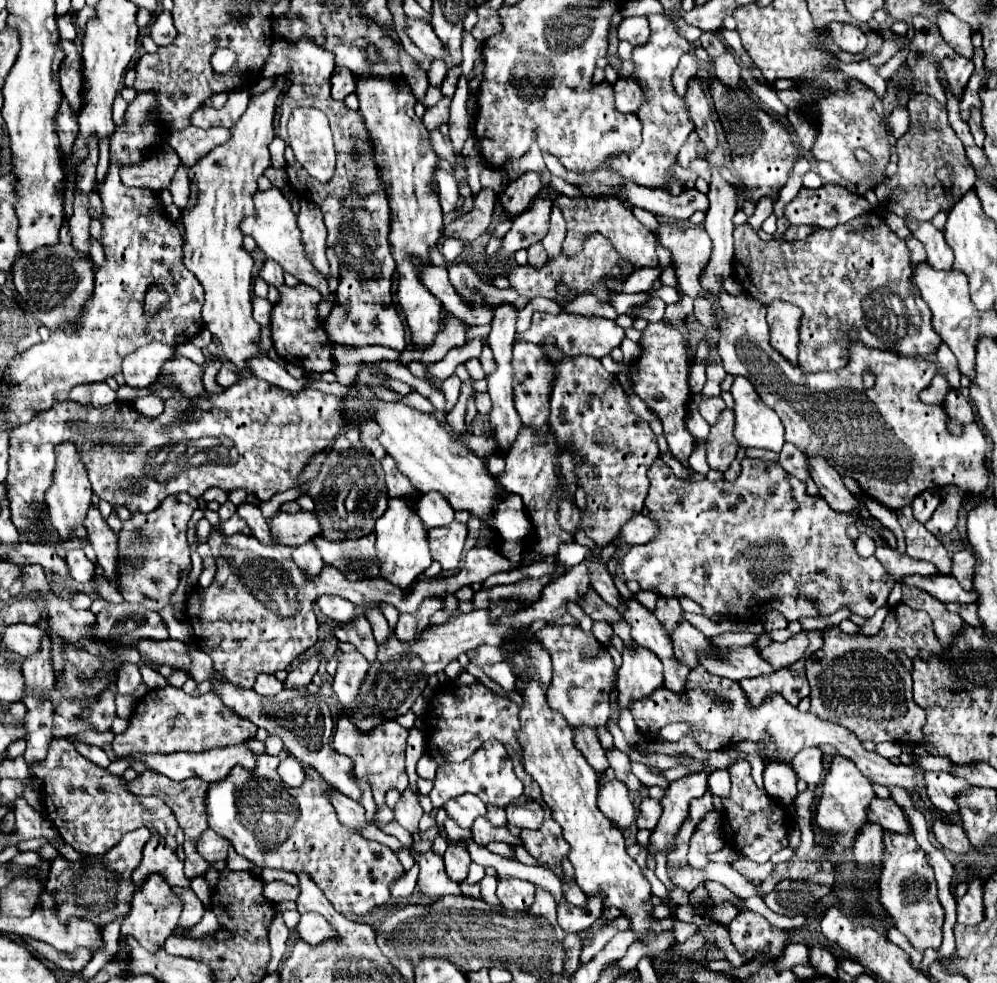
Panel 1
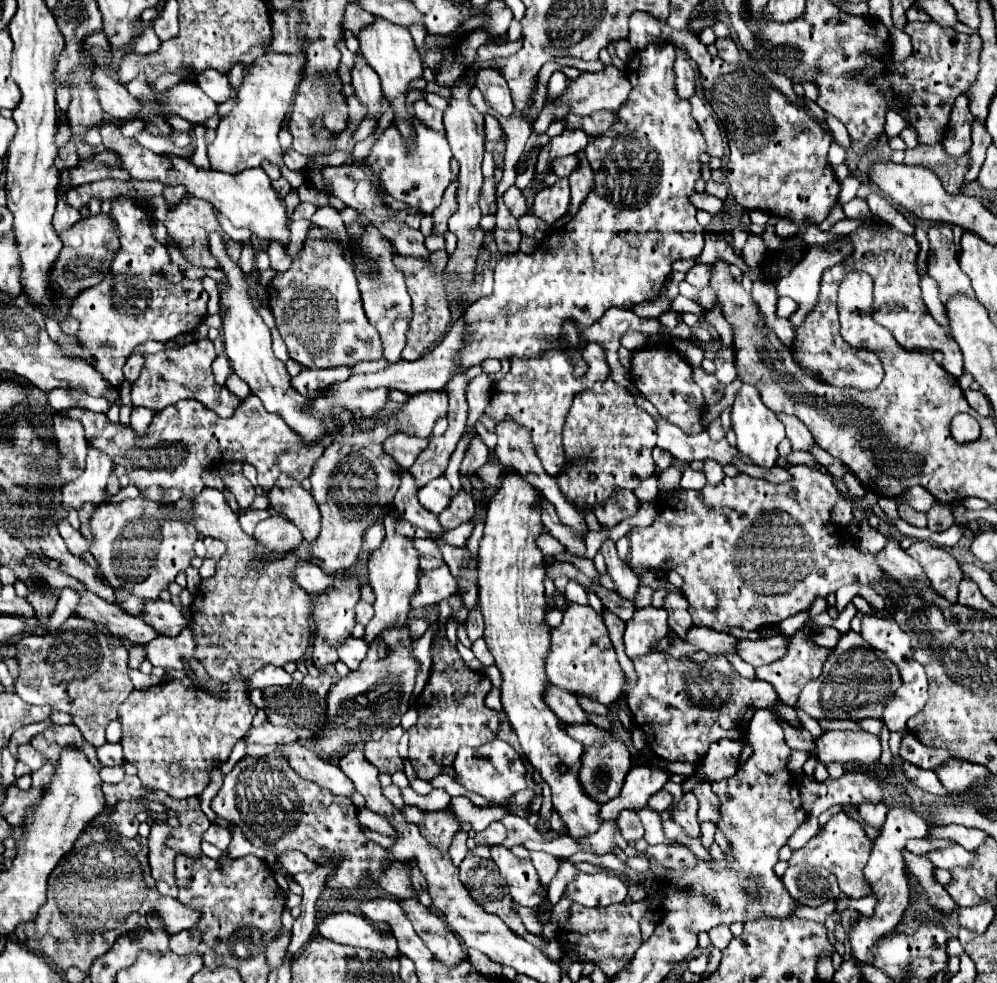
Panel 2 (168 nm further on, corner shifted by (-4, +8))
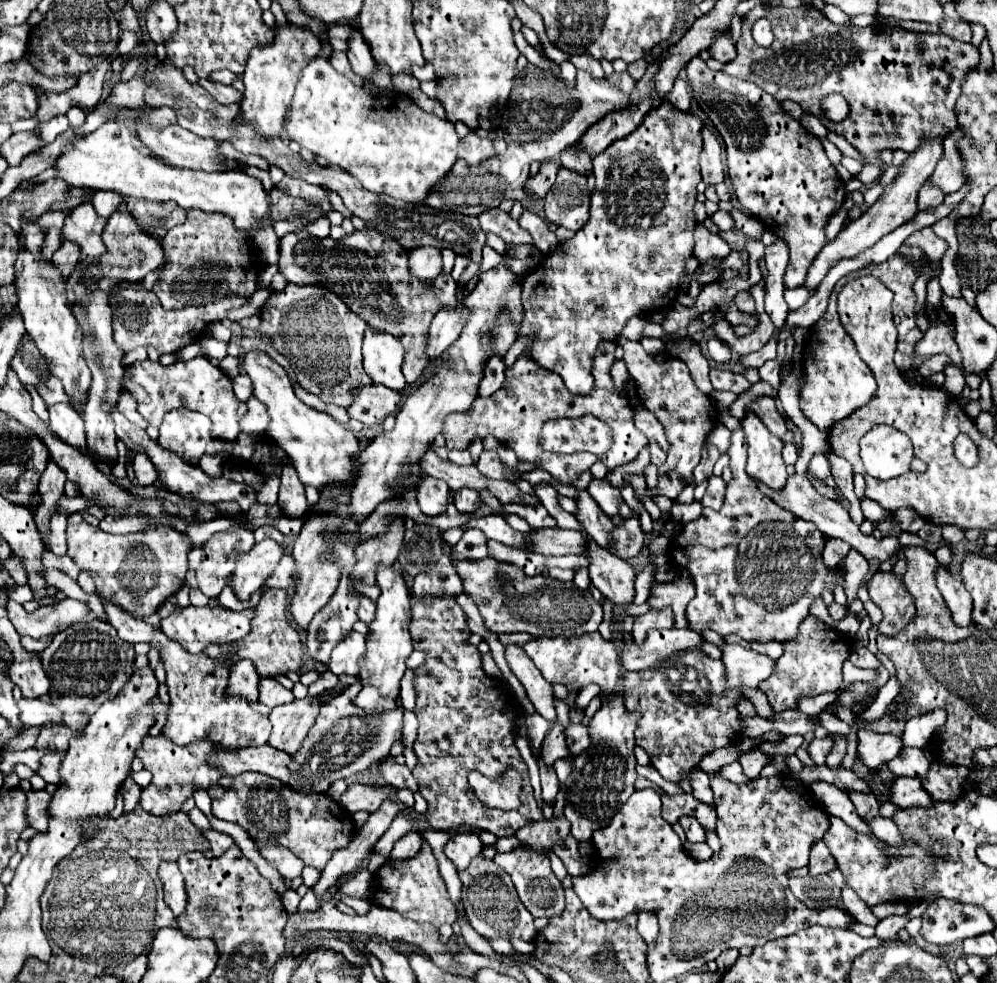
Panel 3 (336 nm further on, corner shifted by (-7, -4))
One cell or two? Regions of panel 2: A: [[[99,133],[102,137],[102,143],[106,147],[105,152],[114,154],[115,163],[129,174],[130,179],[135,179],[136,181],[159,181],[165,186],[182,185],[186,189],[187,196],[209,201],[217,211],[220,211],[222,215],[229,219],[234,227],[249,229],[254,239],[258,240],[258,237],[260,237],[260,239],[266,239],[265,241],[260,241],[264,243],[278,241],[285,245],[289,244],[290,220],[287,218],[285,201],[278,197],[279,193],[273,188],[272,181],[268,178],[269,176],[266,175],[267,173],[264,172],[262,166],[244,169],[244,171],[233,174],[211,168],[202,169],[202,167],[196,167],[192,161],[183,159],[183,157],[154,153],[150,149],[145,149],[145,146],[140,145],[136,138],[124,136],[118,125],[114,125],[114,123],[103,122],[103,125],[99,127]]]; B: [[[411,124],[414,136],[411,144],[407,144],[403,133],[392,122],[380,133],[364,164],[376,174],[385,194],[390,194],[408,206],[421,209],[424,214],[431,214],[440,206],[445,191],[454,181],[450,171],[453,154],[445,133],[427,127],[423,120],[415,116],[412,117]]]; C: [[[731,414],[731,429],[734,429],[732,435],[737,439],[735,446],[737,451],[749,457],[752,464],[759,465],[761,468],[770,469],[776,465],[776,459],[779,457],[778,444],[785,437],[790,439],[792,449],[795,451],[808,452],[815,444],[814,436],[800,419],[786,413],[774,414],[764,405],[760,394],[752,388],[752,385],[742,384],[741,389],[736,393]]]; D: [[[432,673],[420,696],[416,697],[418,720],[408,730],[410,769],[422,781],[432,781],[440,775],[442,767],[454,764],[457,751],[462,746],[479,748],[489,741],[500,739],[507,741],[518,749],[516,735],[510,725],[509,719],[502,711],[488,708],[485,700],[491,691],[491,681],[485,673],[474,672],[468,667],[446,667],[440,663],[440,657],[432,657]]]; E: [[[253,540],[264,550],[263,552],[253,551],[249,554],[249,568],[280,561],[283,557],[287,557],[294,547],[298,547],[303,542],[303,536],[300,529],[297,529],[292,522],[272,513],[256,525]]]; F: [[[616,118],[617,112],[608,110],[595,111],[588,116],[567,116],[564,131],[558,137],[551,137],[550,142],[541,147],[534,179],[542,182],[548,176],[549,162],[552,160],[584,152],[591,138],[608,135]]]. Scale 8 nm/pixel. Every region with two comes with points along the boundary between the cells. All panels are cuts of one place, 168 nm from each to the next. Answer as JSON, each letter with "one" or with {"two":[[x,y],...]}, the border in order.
{"A":"one","B":"one","C":{"two":[[775,414],[783,425],[786,436]]},"D":"one","E":"one","F":{"two":[[565,128],[576,128],[578,126],[591,137]]}}

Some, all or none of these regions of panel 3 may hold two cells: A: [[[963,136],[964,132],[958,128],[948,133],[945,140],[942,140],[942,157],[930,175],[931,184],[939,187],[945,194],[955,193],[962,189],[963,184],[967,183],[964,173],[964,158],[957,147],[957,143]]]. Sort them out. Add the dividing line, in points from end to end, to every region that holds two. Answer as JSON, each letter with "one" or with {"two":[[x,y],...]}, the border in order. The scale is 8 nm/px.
{"A":"one"}

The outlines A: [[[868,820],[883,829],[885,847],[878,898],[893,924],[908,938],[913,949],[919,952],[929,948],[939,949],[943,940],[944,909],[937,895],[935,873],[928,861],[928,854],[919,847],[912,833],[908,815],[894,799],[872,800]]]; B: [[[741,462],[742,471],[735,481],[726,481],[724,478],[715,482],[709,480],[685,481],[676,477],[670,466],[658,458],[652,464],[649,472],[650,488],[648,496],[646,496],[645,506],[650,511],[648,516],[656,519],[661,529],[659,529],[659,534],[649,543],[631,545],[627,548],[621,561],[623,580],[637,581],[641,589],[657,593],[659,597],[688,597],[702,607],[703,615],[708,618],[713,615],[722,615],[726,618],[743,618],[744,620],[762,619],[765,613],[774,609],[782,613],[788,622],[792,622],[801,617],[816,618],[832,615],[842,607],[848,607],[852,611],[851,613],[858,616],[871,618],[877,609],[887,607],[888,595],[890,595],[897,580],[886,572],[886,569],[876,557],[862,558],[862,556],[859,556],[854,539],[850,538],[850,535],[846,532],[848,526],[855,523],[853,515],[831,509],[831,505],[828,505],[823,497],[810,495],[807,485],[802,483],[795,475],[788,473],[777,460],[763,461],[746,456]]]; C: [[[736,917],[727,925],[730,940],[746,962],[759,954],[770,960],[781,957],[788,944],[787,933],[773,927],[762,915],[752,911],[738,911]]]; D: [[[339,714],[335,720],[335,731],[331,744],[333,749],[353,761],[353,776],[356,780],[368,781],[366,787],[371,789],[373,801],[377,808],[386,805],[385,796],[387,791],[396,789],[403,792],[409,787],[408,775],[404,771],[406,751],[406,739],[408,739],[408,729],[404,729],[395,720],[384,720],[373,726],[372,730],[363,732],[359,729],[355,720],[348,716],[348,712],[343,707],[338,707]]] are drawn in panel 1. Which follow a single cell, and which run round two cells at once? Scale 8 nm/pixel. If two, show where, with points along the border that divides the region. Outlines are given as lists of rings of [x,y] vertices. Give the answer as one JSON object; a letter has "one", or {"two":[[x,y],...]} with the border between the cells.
{"A":{"two":[[883,830],[887,829],[901,834],[910,834]]},"B":"one","C":"one","D":"one"}

